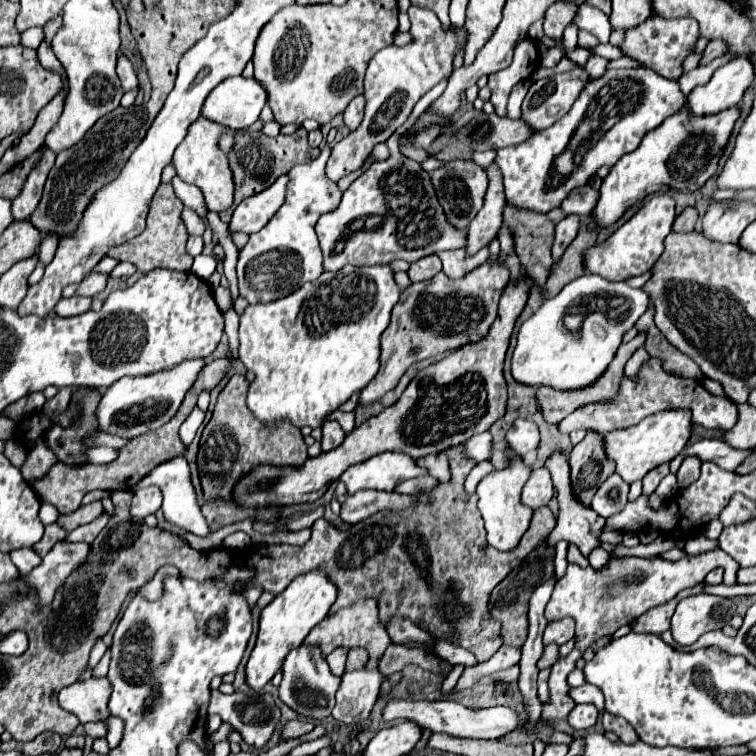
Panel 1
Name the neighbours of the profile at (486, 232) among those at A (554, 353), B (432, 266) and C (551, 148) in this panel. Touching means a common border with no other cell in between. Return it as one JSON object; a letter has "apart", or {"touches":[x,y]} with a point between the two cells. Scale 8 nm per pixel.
{"A":"apart","B":"apart","C":{"touches":[502,180]}}

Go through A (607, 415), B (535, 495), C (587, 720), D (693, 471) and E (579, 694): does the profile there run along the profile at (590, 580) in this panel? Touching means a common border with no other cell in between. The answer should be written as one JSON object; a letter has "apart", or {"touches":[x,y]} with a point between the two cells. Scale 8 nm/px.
{"A":"apart","B":"apart","C":{"touches":[570,711]},"D":"apart","E":{"touches":[570,696]}}

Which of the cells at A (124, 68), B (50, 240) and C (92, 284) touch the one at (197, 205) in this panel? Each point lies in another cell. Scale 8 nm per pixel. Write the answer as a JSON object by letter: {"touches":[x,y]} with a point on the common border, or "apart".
{"A":"apart","B":"apart","C":"apart"}

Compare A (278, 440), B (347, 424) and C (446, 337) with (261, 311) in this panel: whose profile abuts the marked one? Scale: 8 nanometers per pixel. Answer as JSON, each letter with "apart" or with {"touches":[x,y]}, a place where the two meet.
{"A":{"touches":[259,419]},"B":{"touches":[331,412]},"C":{"touches":[380,343]}}

